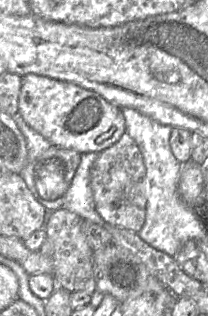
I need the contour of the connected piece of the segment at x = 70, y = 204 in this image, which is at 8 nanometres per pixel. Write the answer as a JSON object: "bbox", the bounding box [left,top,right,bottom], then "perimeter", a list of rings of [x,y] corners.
{"bbox":[63,152,105,225],"perimeter":[[[100,152],[83,153],[71,184],[65,194],[63,208],[77,213],[82,219],[98,225],[105,221],[96,211],[91,188],[91,168]]]}

